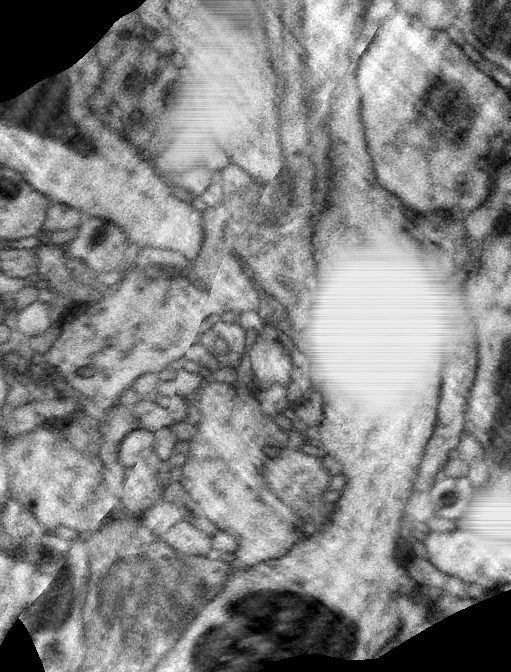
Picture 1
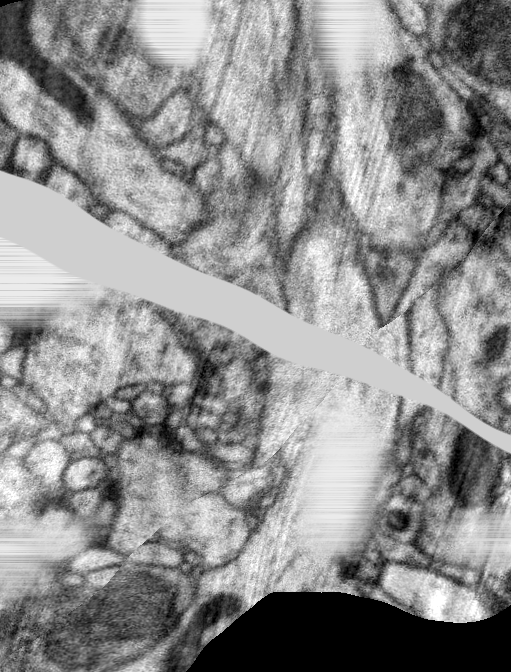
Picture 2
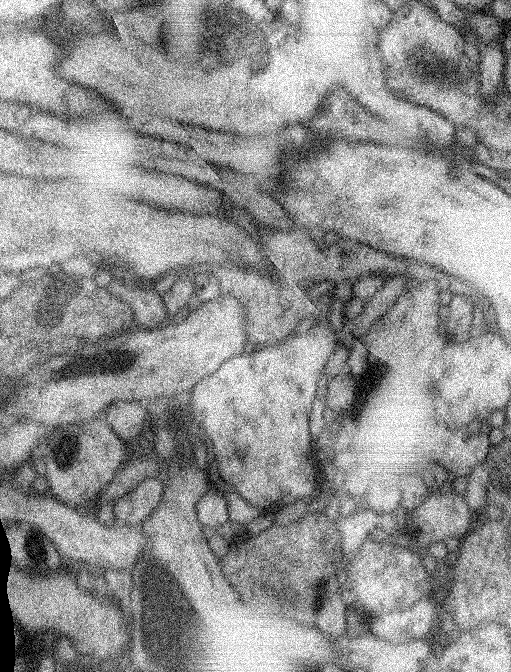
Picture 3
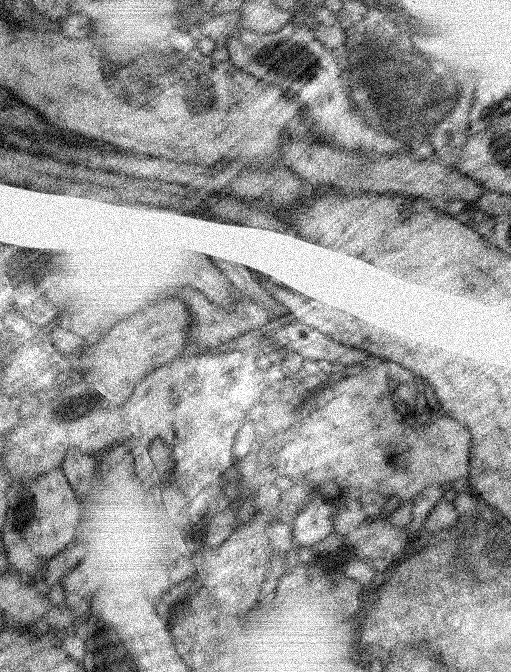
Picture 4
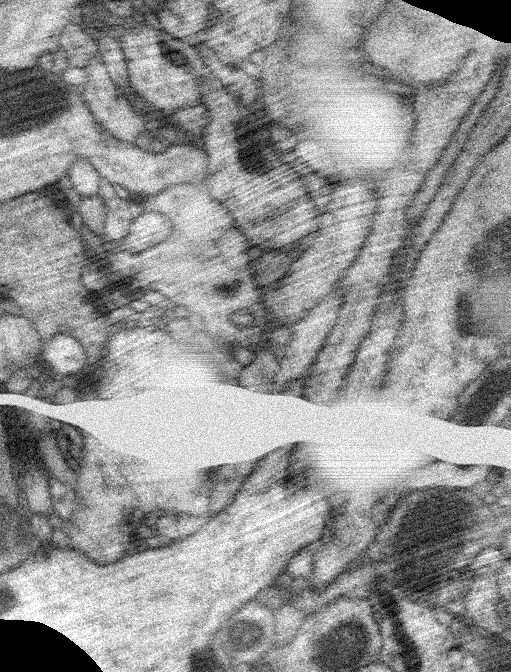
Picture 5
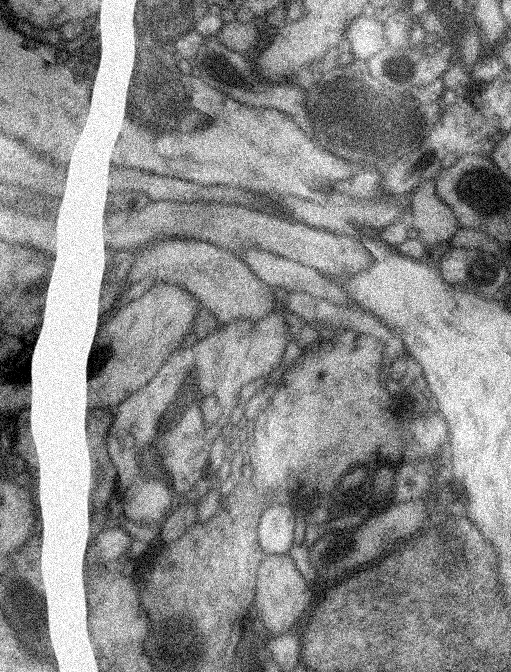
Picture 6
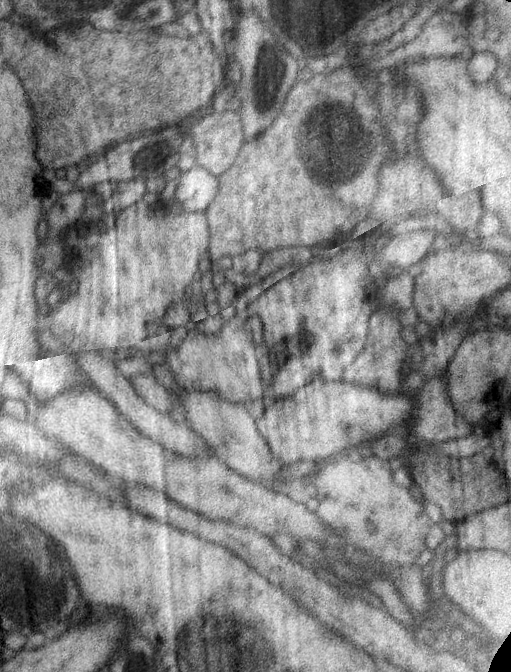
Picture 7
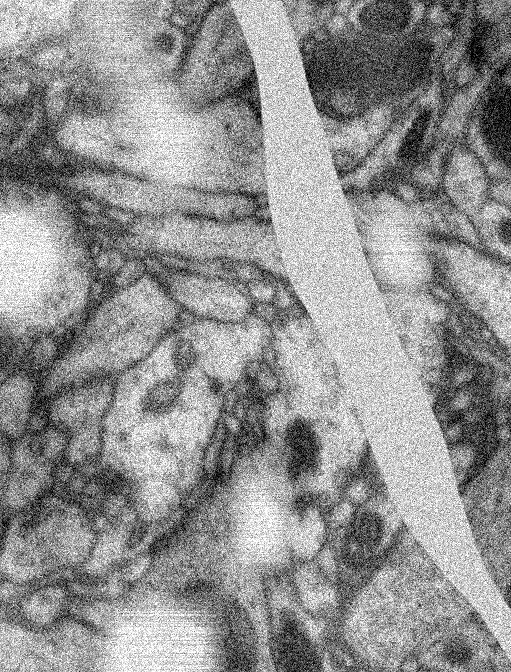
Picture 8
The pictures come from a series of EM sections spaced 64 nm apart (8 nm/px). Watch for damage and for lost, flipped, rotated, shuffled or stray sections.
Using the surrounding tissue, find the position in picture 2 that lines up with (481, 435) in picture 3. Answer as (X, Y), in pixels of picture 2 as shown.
(172, 554)

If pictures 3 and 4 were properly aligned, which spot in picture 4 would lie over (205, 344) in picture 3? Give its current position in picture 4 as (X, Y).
(127, 358)

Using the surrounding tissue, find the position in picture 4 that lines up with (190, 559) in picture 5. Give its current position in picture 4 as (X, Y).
(436, 358)

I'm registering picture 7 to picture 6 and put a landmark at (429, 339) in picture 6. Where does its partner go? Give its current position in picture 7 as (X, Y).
(15, 319)

